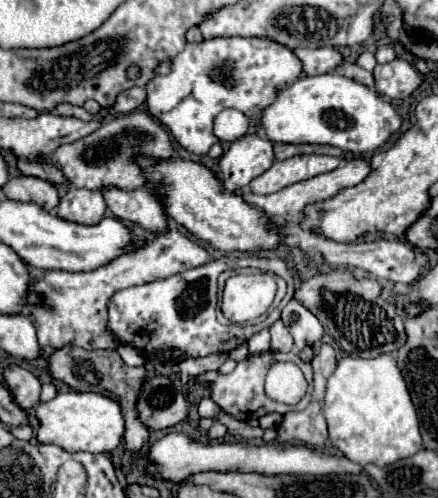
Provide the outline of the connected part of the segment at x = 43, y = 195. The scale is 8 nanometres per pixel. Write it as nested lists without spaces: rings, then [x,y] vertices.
[[[17,176],[11,178],[9,184],[1,190],[1,194],[9,200],[17,202],[33,202],[41,206],[47,212],[53,212],[59,204],[59,192],[57,188],[41,178],[31,178],[31,176]]]

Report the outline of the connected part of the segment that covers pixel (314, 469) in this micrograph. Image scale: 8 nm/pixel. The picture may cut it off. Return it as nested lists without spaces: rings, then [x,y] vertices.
[[[167,434],[159,438],[151,450],[149,450],[149,460],[153,468],[149,468],[151,474],[173,480],[173,482],[183,482],[191,478],[195,472],[205,472],[205,470],[243,470],[243,472],[261,472],[261,474],[333,474],[333,472],[349,472],[349,474],[359,474],[363,468],[345,456],[331,456],[331,454],[319,454],[311,448],[305,446],[287,446],[287,448],[277,448],[273,444],[265,446],[249,446],[249,444],[209,444],[203,446],[199,442],[193,442],[185,434]]]

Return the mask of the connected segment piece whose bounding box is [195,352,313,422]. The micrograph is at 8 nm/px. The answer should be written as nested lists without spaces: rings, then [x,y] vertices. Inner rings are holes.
[[[261,352],[261,354],[247,356],[245,360],[241,360],[241,362],[237,364],[237,368],[235,368],[233,372],[229,372],[229,374],[219,374],[217,370],[209,370],[209,372],[203,372],[203,374],[199,374],[199,376],[195,378],[195,382],[197,382],[199,386],[201,386],[201,384],[207,386],[209,398],[211,398],[225,414],[229,414],[229,416],[233,416],[233,418],[237,418],[237,420],[243,420],[243,422],[253,420],[253,418],[261,418],[261,416],[265,416],[265,414],[269,414],[269,412],[285,414],[285,412],[289,412],[289,410],[303,410],[303,408],[309,404],[309,400],[311,400],[311,380],[313,380],[311,366],[305,364],[305,362],[301,362],[299,356],[293,354],[293,352],[287,352],[287,354],[281,354],[281,352]],[[275,362],[295,362],[295,364],[303,370],[305,380],[309,382],[309,390],[307,390],[305,398],[301,400],[301,404],[295,404],[295,406],[291,408],[291,406],[287,406],[287,404],[281,404],[281,402],[271,400],[271,398],[265,394],[265,390],[263,390],[265,376],[267,376],[267,370],[269,370]]]

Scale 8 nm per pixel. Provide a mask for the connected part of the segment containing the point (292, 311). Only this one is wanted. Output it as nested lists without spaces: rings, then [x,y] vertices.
[[[291,298],[289,304],[283,308],[281,320],[283,320],[285,328],[291,332],[291,336],[295,338],[295,346],[299,350],[305,348],[307,344],[319,342],[323,336],[323,326],[321,326],[319,318],[295,298]]]

